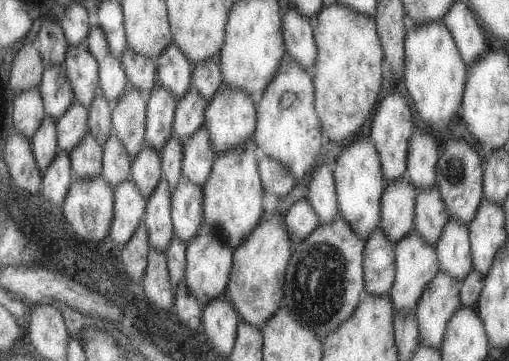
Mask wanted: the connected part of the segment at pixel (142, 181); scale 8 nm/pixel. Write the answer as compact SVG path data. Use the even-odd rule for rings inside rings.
M144 143L130 160L130 180L146 200L162 177L159 154L155 148Z

